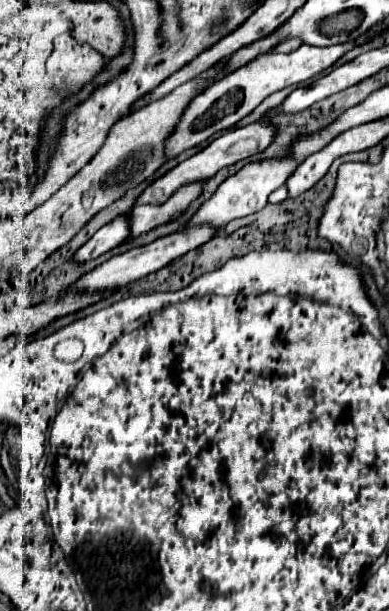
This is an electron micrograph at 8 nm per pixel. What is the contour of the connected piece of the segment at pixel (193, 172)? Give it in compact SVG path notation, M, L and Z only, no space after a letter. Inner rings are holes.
M250 123L246 127L240 127L240 129L230 129L226 131L224 135L216 137L208 147L204 147L202 151L198 151L196 155L192 155L190 159L178 163L174 169L166 171L162 177L158 177L156 181L152 181L134 201L134 205L144 205L144 203L166 203L172 195L172 191L188 185L188 183L194 183L194 181L204 181L212 175L216 175L222 167L226 165L234 165L246 157L252 157L260 151L264 151L270 141L274 137L274 125L272 123Z

